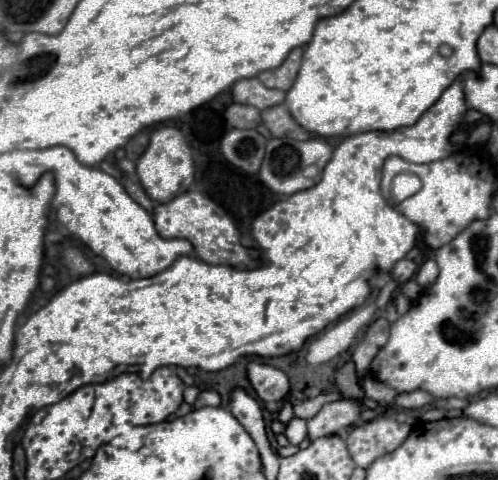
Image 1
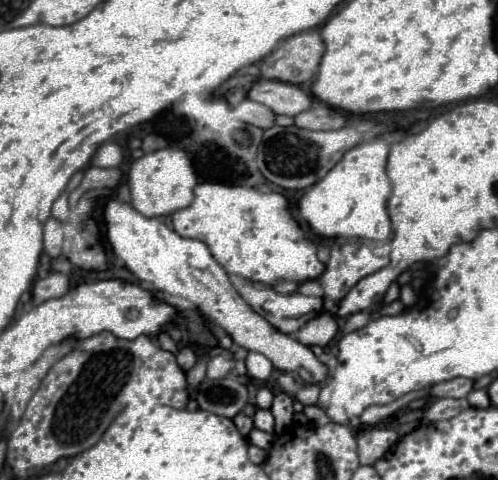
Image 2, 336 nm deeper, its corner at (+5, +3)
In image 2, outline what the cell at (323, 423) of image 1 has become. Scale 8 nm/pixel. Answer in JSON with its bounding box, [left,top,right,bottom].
[429,379,473,399]

